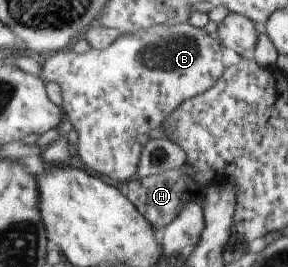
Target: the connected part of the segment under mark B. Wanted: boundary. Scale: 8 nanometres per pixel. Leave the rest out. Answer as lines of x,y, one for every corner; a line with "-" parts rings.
190,23
178,25
154,25
148,29
120,34
104,50
74,53
66,48
58,53
41,57
39,79
55,83
62,92
63,119
70,122
77,139
73,143
76,154
94,173
106,175
111,181
127,181
137,173
140,149
150,139
149,133
184,101
210,89
223,75
223,49
208,35
206,29
192,27

